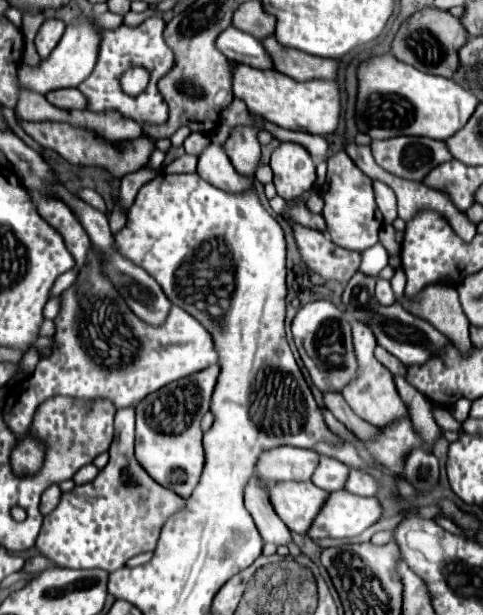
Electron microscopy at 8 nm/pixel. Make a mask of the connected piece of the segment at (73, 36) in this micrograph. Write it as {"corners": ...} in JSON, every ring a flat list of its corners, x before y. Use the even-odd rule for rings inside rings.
{"corners":[[82,20,80,24,68,24,62,40,52,50,52,54,44,60,40,60,38,66,20,64,18,68,18,88,20,90,32,90,38,94,48,94,58,88,74,88,84,78,90,76,98,54,98,28,92,20]]}

